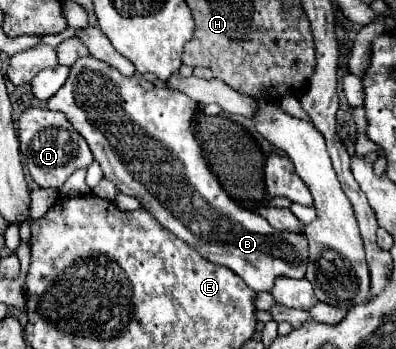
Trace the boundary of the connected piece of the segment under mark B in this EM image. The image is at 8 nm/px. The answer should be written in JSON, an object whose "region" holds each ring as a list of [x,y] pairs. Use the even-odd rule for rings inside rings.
{"region":[[[77,60],[71,66],[67,84],[61,86],[59,92],[47,102],[47,108],[63,112],[73,128],[87,140],[95,160],[103,168],[105,178],[109,178],[123,194],[137,198],[145,210],[149,210],[167,230],[201,252],[203,258],[213,264],[227,266],[241,276],[251,290],[269,292],[277,276],[305,276],[309,260],[305,236],[279,232],[259,214],[241,210],[211,174],[203,158],[201,144],[191,128],[197,102],[189,96],[171,88],[153,88],[147,92],[135,76],[123,76],[119,70],[101,60]]]}

